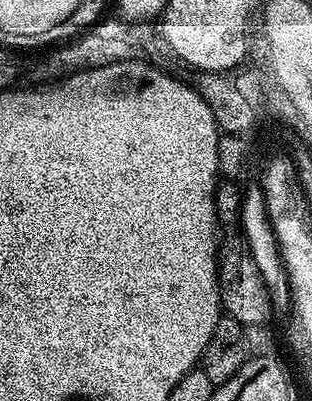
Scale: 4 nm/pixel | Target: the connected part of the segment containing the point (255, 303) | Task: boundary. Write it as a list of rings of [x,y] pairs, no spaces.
[[[230,180],[219,181],[214,191],[214,206],[218,209],[218,225],[220,227],[220,241],[216,251],[216,265],[218,267],[218,297],[225,317],[236,320],[243,328],[250,325],[269,323],[272,318],[271,301],[268,288],[261,279],[260,270],[249,251],[248,240],[242,231],[243,195],[240,190],[230,183]]]

